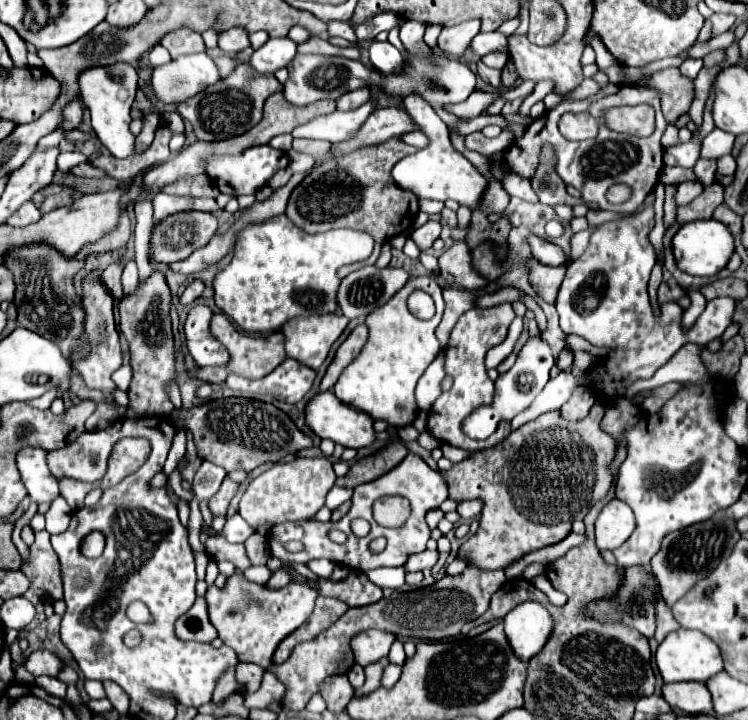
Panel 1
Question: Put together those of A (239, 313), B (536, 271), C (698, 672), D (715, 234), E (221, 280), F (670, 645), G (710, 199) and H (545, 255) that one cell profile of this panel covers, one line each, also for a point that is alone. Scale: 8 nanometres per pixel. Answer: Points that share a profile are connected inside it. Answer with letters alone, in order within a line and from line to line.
A E
B
C F
D
G
H

